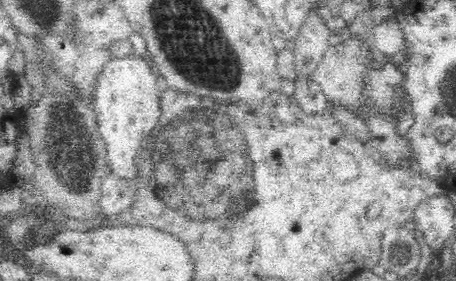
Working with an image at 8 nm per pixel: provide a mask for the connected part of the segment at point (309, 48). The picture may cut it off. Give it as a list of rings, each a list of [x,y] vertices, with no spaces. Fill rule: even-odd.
[[[326,21],[303,22],[300,33],[297,34],[295,46],[295,70],[298,76],[306,77],[313,73],[316,67],[323,62],[330,46],[328,37],[331,35]]]

